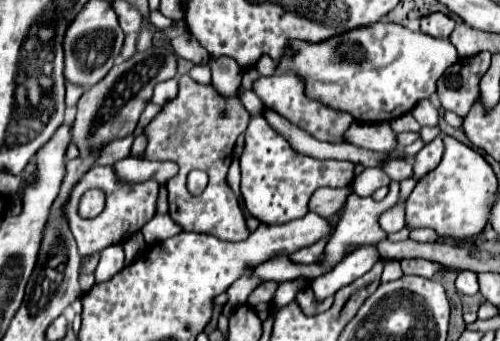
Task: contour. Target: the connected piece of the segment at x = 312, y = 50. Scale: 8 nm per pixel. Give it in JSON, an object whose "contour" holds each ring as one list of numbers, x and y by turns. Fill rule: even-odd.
{"contour":[[387,22,345,32,345,36,333,36,333,40,321,44,293,44,293,50,293,56,285,56,285,60,277,62,277,70,287,72,287,68,297,68,297,72,305,76,305,86,309,88,309,96,313,96,313,100,321,100,331,108,351,112,355,120,361,122,391,122,393,118,411,112,415,104,429,98,437,90,437,80,459,60,457,48,447,38,431,38,419,30,411,32,405,26]]}

